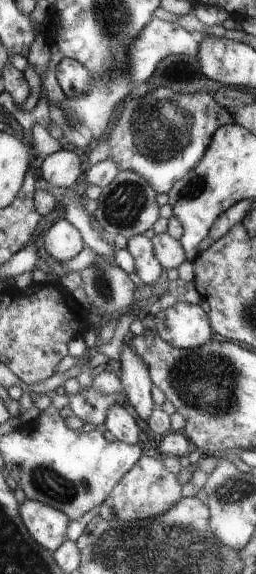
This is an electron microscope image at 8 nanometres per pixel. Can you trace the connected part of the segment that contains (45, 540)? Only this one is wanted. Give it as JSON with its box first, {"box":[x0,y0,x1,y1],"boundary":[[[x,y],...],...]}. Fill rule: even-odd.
{"box":[21,499,69,553],"boundary":[[[26,499],[21,513],[30,535],[47,550],[54,553],[65,542],[69,517],[64,512],[35,500]]]}

